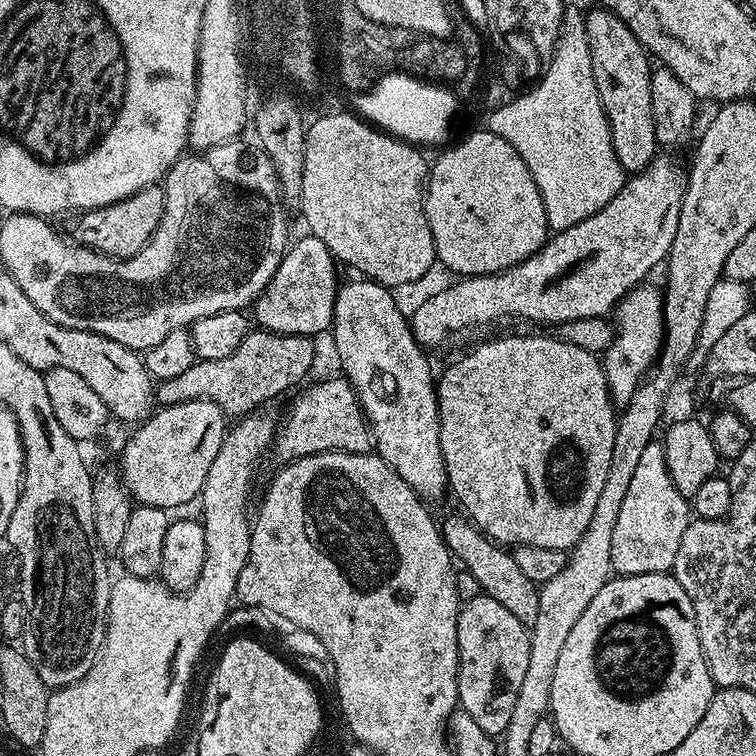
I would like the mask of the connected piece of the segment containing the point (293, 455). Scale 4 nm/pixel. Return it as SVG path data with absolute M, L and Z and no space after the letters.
M343 378L311 384L303 389L305 392L292 404L292 413L279 425L274 452L281 456L281 461L297 460L319 452L371 453L374 448L372 430L364 419L352 385Z

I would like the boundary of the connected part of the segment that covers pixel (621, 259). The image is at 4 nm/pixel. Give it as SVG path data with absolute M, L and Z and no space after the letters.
M658 154L647 166L640 172L629 175L624 181L622 190L618 190L618 194L614 194L614 198L610 198L610 202L606 202L606 206L602 206L602 210L598 210L594 214L590 214L590 218L586 218L582 222L578 222L574 226L570 226L566 230L556 232L547 242L540 247L530 258L526 258L522 262L518 262L509 268L503 268L500 272L494 274L486 274L485 276L465 276L457 279L457 284L452 284L449 288L444 288L441 292L436 292L433 296L428 296L416 308L416 313L411 313L410 323L412 325L412 333L414 338L425 349L440 348L443 344L448 344L452 340L452 336L460 336L463 332L468 332L471 328L476 328L479 324L492 324L495 320L504 320L507 316L513 316L516 320L529 320L532 324L553 324L559 326L566 322L572 322L575 319L588 319L598 317L607 317L609 313L619 304L620 299L626 293L635 288L637 284L643 283L655 270L656 267L663 265L668 259L668 251L674 242L674 238L678 234L678 214L682 214L682 198L686 187L686 168L680 165L678 161L671 160L664 154Z

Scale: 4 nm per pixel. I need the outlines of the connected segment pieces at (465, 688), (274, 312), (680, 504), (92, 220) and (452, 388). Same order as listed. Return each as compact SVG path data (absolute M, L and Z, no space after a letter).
M483 594L463 601L458 618L458 704L493 738L503 737L509 725L529 665L530 646L530 629L506 606Z
M304 234L301 240L293 239L289 243L278 270L274 270L274 278L265 286L263 294L254 301L256 308L256 320L265 332L277 332L280 336L307 336L316 338L319 332L327 333L332 326L334 314L334 302L336 301L336 268L338 261L328 251L326 242L322 242L314 235Z
M663 443L648 444L635 467L615 523L610 549L611 571L622 576L671 573L678 545L689 522L690 504L674 486L666 470Z
M163 187L143 188L105 208L90 208L81 211L74 240L85 248L93 248L96 252L114 256L117 260L124 260L128 256L138 254L140 249L146 246L146 242L160 225L163 213Z
M506 336L480 344L473 352L456 360L444 373L439 373L436 401L440 411L442 458L446 462L448 488L461 504L463 515L471 520L489 540L501 546L542 546L571 550L586 530L597 505L598 494L609 473L613 453L618 412L614 407L601 359L593 352L574 346L557 336Z

